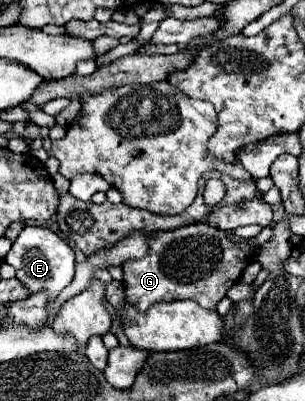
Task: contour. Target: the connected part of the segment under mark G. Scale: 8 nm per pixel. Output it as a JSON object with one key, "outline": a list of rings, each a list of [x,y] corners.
{"outline":[[[189,224],[177,230],[157,232],[157,236],[153,236],[149,242],[149,252],[145,258],[129,260],[123,264],[125,298],[127,302],[131,302],[133,306],[141,310],[147,310],[155,302],[171,302],[171,300],[183,300],[183,298],[195,300],[199,306],[207,310],[215,310],[217,302],[225,298],[225,292],[241,278],[247,264],[255,258],[255,250],[257,246],[253,246],[251,242],[245,242],[245,244],[233,242],[223,230],[211,228],[207,224]]]}

